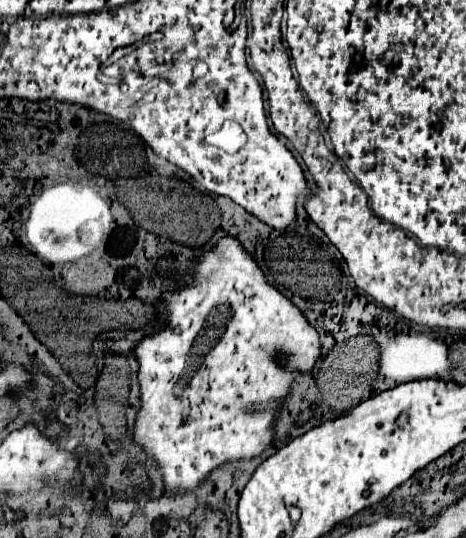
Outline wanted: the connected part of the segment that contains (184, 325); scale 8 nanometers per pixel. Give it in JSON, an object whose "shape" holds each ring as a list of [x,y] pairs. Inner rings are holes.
{"shape":[[[223,237],[215,247],[211,247],[203,257],[197,259],[197,263],[193,265],[193,273],[195,273],[195,281],[187,287],[187,289],[179,289],[175,293],[165,293],[163,299],[167,303],[167,329],[163,329],[157,335],[145,337],[143,341],[137,343],[135,347],[135,355],[139,361],[139,385],[141,385],[141,411],[137,415],[137,423],[135,423],[135,441],[145,447],[145,451],[149,455],[153,455],[159,461],[161,473],[163,473],[163,481],[169,489],[195,489],[199,483],[205,481],[205,477],[209,475],[209,471],[213,471],[213,467],[225,463],[225,461],[237,461],[237,459],[251,459],[261,455],[265,449],[271,447],[271,439],[273,439],[273,421],[275,421],[275,409],[279,405],[279,399],[285,397],[285,393],[291,389],[293,379],[297,377],[297,373],[307,373],[311,371],[317,355],[317,347],[319,347],[319,335],[317,331],[307,323],[307,319],[303,319],[301,311],[283,295],[279,293],[273,285],[269,285],[261,273],[261,269],[255,265],[255,259],[241,247],[241,243],[233,237]],[[219,307],[227,307],[231,311],[231,319],[227,321],[227,335],[225,341],[217,341],[213,347],[207,347],[209,341],[199,341],[197,337],[203,333],[209,315],[219,309]],[[277,357],[283,359],[285,367],[279,367]]]}

